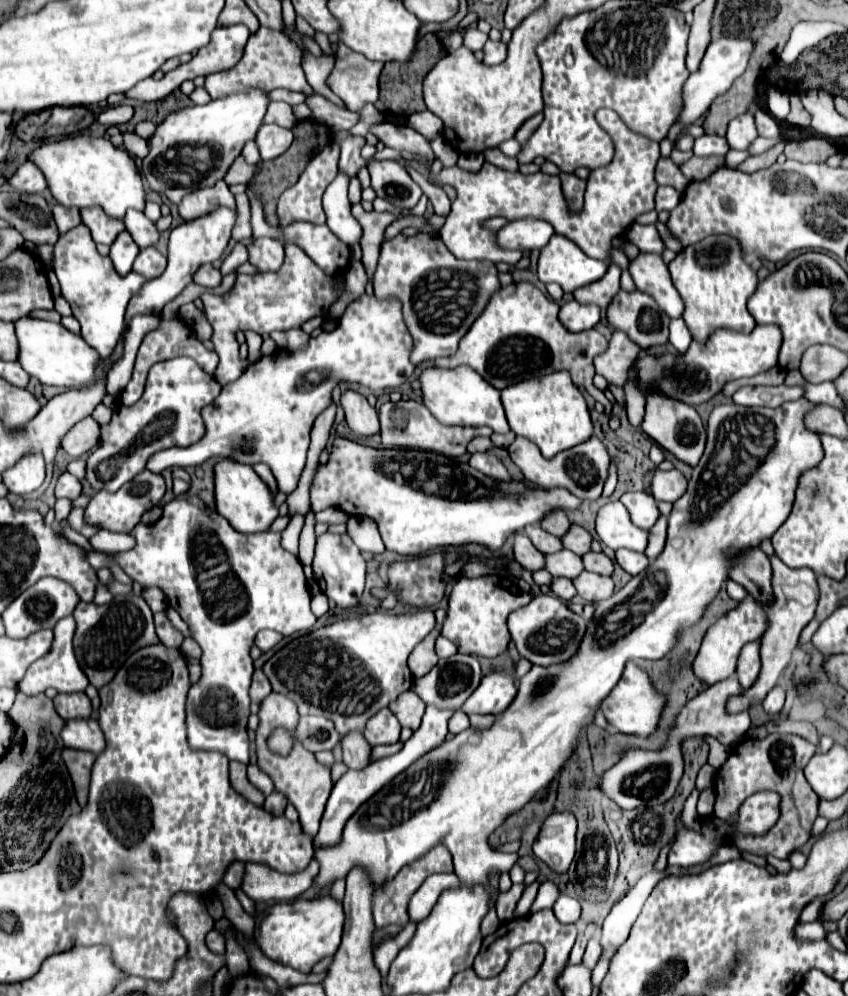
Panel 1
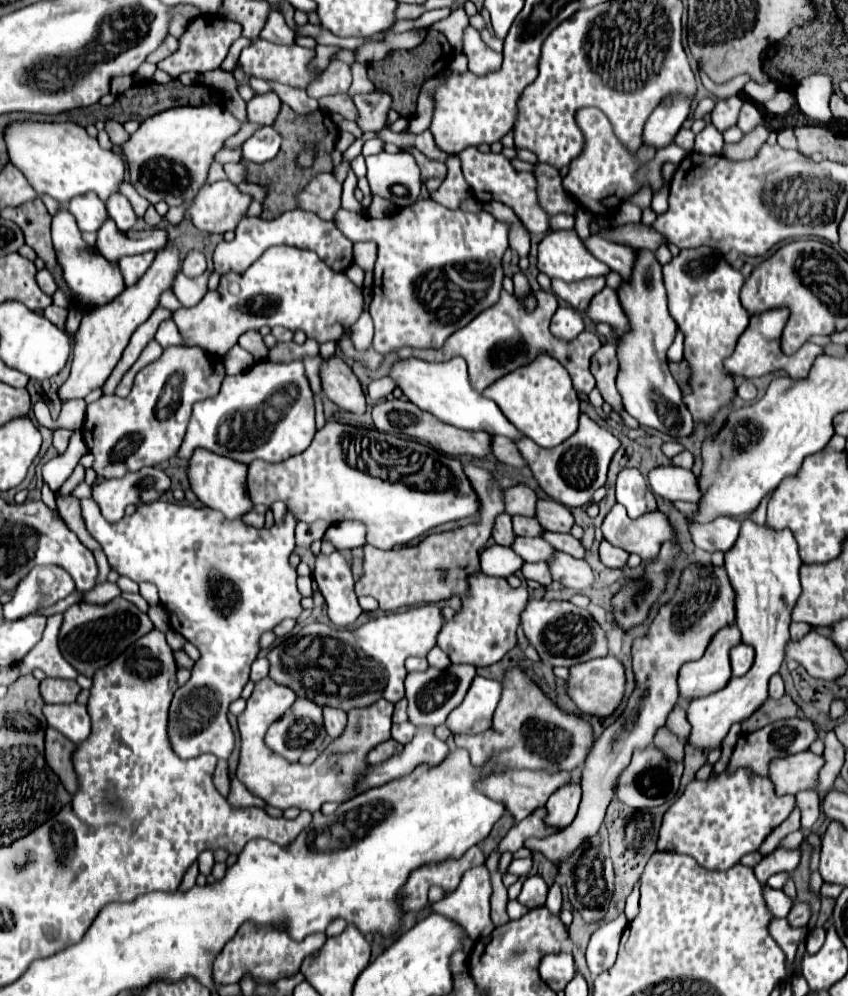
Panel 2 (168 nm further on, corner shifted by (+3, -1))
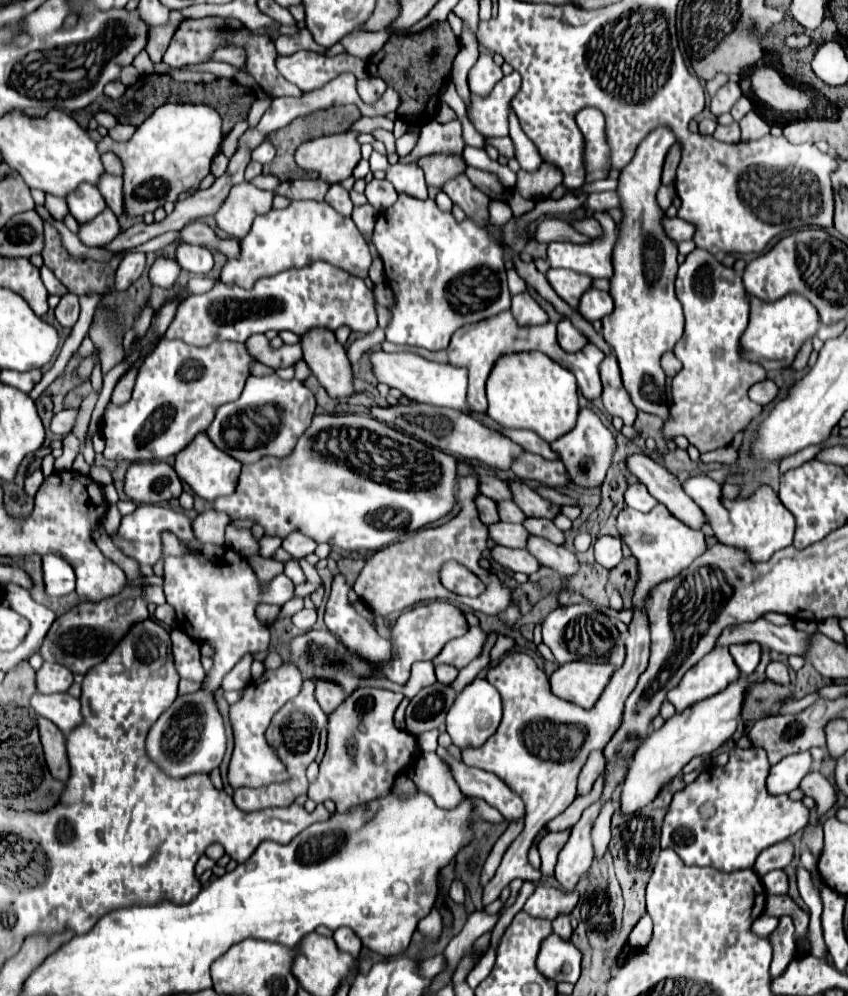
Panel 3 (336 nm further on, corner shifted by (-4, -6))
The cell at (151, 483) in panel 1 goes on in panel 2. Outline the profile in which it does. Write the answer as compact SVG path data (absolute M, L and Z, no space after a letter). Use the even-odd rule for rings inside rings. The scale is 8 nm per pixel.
M147 467L135 473L127 473L127 477L121 477L121 479L105 479L103 483L93 487L93 499L99 503L99 509L107 521L119 521L125 515L127 505L157 501L169 487L171 487L171 479L165 475L165 471L157 467Z

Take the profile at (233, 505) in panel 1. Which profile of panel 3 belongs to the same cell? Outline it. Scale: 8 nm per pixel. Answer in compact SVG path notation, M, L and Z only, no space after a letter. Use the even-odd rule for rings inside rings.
M200 434L200 438L194 438L194 442L190 442L190 446L186 446L186 450L182 450L182 454L178 454L174 470L194 490L196 496L214 504L216 498L230 496L230 494L236 492L236 484L238 484L238 478L240 478L242 464L238 460L230 458L226 452L218 450L210 442L210 438L206 438L206 434Z

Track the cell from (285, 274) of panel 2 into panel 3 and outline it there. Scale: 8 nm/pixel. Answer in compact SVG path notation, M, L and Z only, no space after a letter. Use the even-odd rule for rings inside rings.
M316 260L304 268L290 268L274 276L264 276L256 280L250 290L218 282L210 292L190 296L180 304L166 338L178 338L190 346L208 346L224 340L246 342L248 336L264 334L268 330L290 330L304 336L314 328L338 330L340 326L364 334L374 330L374 294L366 288L364 280L346 274L328 262Z

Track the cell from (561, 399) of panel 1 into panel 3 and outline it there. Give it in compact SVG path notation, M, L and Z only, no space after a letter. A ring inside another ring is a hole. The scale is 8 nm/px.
M522 352L502 356L488 382L488 416L506 428L534 430L548 444L568 434L578 420L578 390L576 378L542 352Z

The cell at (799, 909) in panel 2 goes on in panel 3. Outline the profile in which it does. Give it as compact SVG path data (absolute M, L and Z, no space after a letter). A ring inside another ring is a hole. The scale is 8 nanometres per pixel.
M782 916L778 928L768 936L772 942L772 948L774 948L774 958L772 958L772 966L770 966L772 978L780 978L784 974L784 970L788 968L788 964L794 960L796 951L794 935L795 927L792 924L792 918Z

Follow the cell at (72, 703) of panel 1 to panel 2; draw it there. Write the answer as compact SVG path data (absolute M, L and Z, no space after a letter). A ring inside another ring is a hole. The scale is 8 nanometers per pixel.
M45 677L41 681L41 697L45 703L73 703L79 693L79 685L67 679Z

